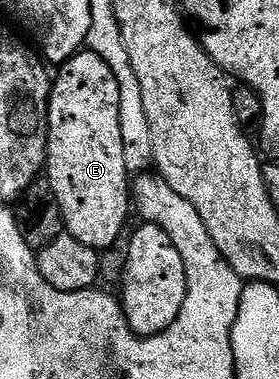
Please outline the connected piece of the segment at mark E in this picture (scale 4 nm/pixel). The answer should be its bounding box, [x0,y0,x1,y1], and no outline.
[44,49,132,253]

